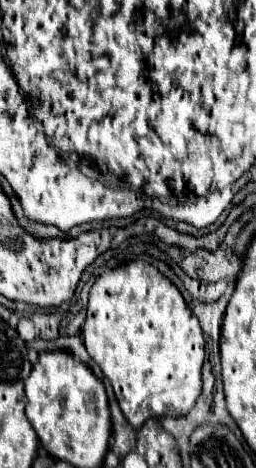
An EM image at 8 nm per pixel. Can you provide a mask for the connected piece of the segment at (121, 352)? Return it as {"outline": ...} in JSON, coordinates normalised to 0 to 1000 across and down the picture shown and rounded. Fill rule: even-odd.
{"outline":[[[512,558],[410,579],[348,622],[340,682],[324,699],[340,754],[441,823],[465,870],[527,917],[551,917],[590,891],[723,887],[762,865],[785,840],[785,784],[801,771],[793,712],[699,618],[598,566]]]}

